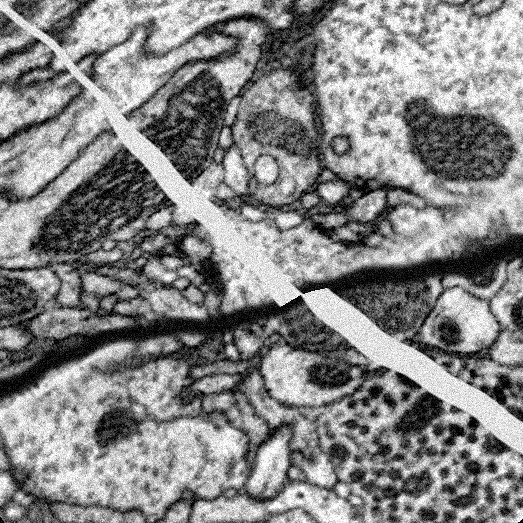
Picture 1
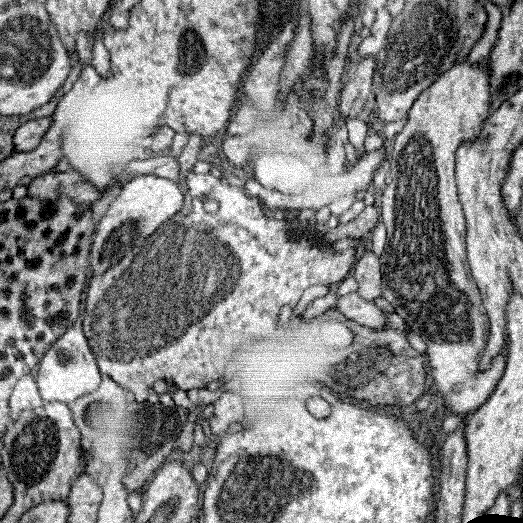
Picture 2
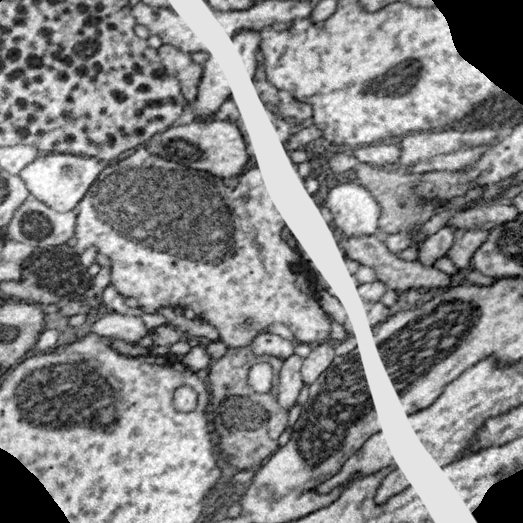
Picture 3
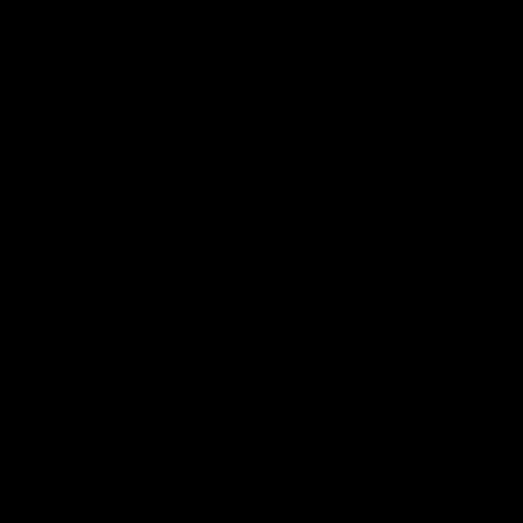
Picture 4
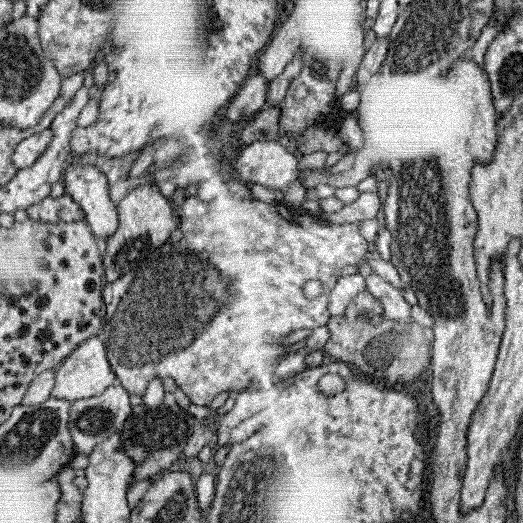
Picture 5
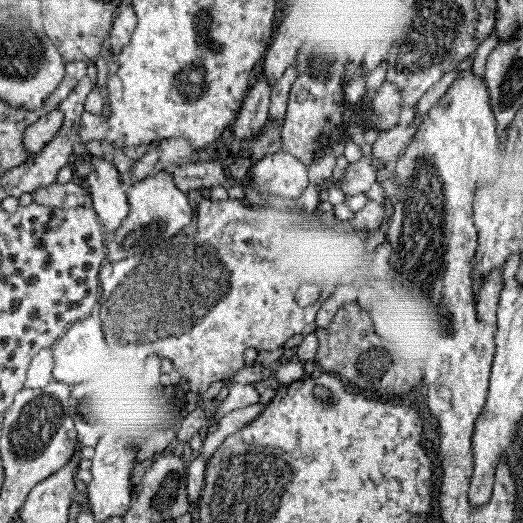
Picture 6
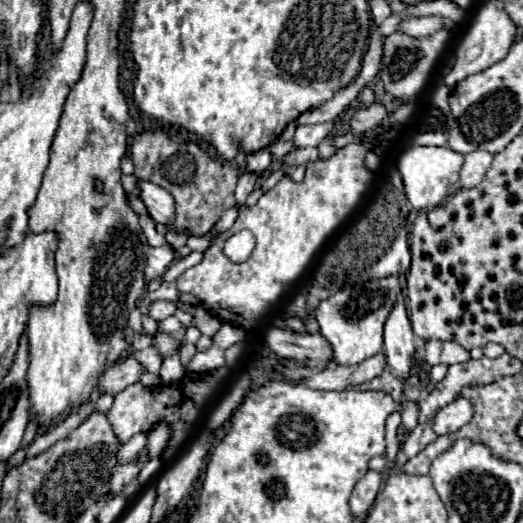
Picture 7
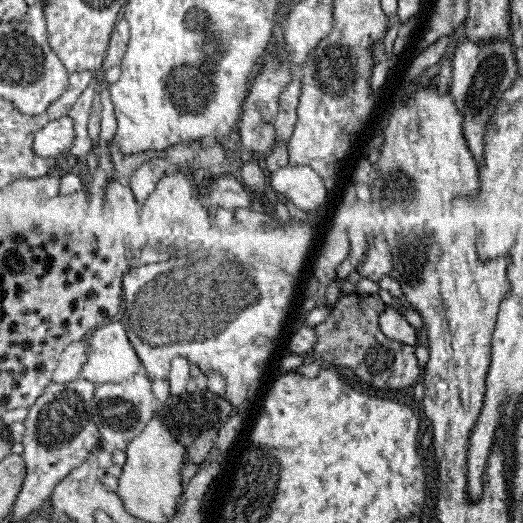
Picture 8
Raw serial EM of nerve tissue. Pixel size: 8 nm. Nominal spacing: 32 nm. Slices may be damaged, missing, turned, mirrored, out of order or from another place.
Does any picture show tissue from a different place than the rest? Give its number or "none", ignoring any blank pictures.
none

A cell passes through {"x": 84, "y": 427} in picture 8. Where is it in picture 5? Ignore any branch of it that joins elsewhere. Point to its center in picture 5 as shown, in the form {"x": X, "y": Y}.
{"x": 31, "y": 447}

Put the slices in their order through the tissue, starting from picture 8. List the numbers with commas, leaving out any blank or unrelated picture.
8, 7, 6, 5, 3, 2, 1

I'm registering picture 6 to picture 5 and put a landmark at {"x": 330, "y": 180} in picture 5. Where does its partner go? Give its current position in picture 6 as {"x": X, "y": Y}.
{"x": 338, "y": 186}

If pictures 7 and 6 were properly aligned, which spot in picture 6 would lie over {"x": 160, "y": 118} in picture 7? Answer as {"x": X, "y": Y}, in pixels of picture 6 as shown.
{"x": 397, "y": 404}

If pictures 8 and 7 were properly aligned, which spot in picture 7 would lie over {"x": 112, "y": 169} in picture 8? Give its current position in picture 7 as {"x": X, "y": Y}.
{"x": 400, "y": 381}

